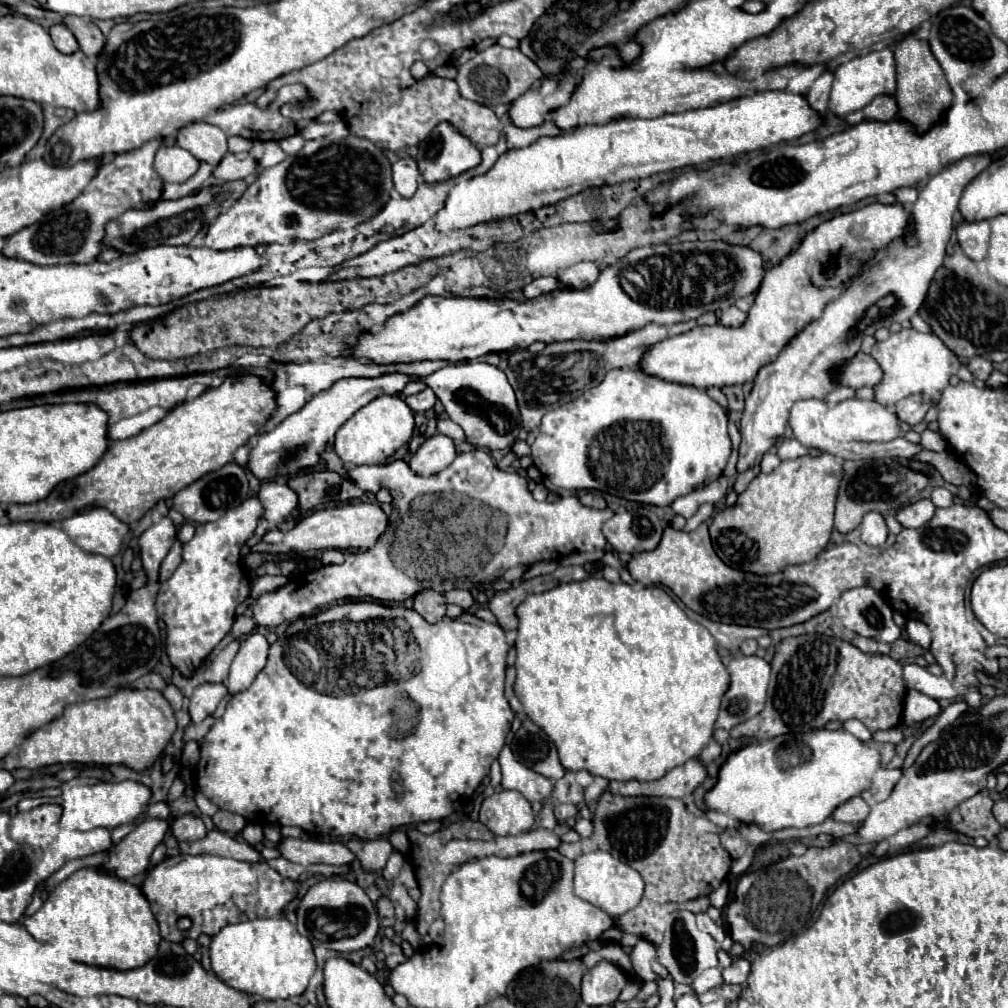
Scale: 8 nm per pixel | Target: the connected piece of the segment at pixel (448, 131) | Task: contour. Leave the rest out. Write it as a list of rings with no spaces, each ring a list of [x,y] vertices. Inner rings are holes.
[[[438,124],[418,146],[418,168],[424,182],[444,182],[480,164],[480,150],[452,124]]]

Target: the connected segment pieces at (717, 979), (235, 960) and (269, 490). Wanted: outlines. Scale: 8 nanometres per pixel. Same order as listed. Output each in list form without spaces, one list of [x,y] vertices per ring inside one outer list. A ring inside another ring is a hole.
[[[710,968],[710,970],[702,972],[690,986],[692,986],[692,990],[696,994],[704,994],[704,992],[708,992],[708,990],[720,986],[720,984],[722,984],[722,972],[720,972],[720,968]]]
[[[256,918],[222,928],[210,942],[212,972],[234,990],[256,1000],[288,1000],[300,996],[312,974],[316,958],[308,938],[300,936],[296,926],[282,918]]]
[[[264,482],[260,486],[258,500],[264,506],[264,518],[274,524],[282,522],[298,506],[296,492],[290,490],[286,484],[276,482]]]

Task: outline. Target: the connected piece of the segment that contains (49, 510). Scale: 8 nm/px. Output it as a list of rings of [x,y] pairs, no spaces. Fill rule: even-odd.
[[[252,374],[226,378],[220,386],[208,388],[202,396],[182,402],[140,434],[110,442],[92,470],[62,482],[48,498],[32,504],[6,506],[6,516],[12,522],[62,522],[74,512],[100,506],[116,514],[122,522],[136,524],[158,500],[172,498],[204,474],[232,462],[236,448],[266,426],[274,408],[276,396],[260,378]]]

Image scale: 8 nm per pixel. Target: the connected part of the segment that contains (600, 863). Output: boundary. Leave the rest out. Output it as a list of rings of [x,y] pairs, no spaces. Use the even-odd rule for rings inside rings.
[[[596,850],[590,854],[582,854],[574,860],[574,894],[594,906],[598,906],[600,910],[604,910],[608,916],[618,918],[624,912],[632,910],[642,894],[644,894],[644,880],[642,876],[630,868],[628,864],[620,862],[618,858],[614,858],[612,854],[604,852],[604,850]]]

